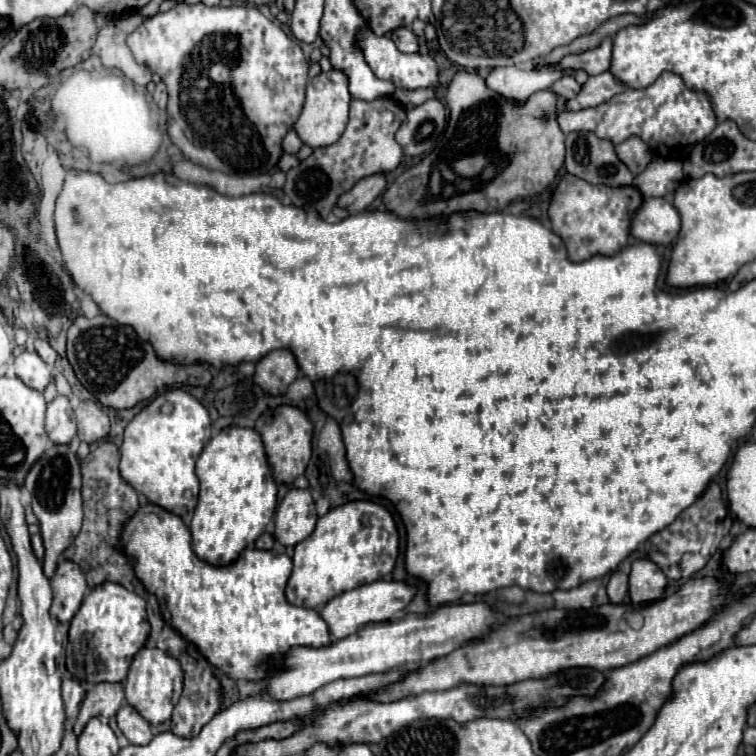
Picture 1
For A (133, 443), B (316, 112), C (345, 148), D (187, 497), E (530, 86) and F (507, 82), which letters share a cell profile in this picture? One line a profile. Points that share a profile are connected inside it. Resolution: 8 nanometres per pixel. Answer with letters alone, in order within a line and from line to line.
A D
B
C
E F

